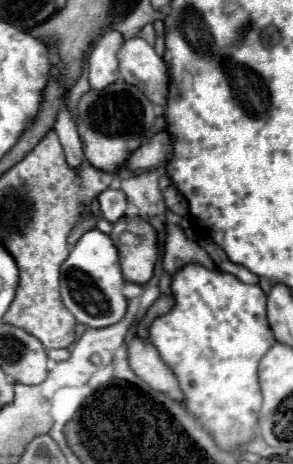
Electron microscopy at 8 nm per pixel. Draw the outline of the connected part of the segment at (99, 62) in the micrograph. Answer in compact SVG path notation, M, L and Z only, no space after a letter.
M109 32L95 42L89 54L91 90L107 88L107 84L113 84L119 78L117 50L121 48L121 44L123 44L123 36L119 32Z

